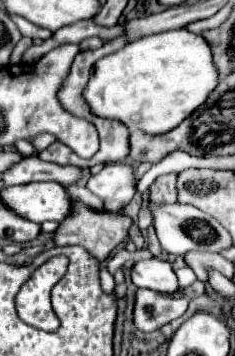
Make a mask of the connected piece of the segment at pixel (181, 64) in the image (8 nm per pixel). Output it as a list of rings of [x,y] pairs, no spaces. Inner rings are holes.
[[[185,28],[169,30],[129,42],[121,50],[97,60],[83,100],[91,114],[119,120],[145,134],[161,134],[179,126],[217,86],[217,70],[209,44]]]

